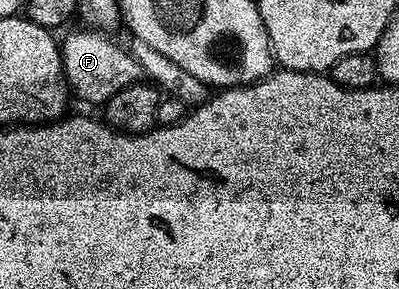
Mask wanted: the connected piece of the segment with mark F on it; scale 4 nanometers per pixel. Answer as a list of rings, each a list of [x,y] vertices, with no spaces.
[[[79,27],[73,33],[62,37],[60,56],[64,58],[64,78],[68,81],[68,88],[84,101],[96,107],[103,106],[122,87],[139,82],[142,74],[138,63],[132,58],[123,44],[115,45],[109,34],[97,31],[91,27]]]

